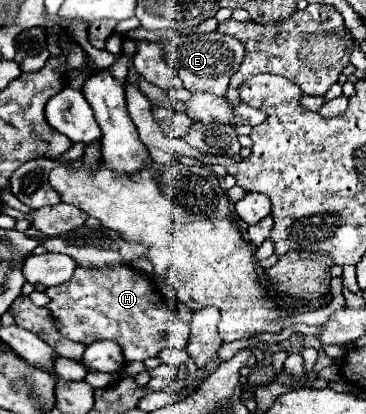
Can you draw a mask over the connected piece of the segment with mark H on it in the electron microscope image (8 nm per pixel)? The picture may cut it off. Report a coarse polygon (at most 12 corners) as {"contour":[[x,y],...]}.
{"contour":[[126,264],[46,288],[70,340],[130,362],[186,348],[188,326]]}

